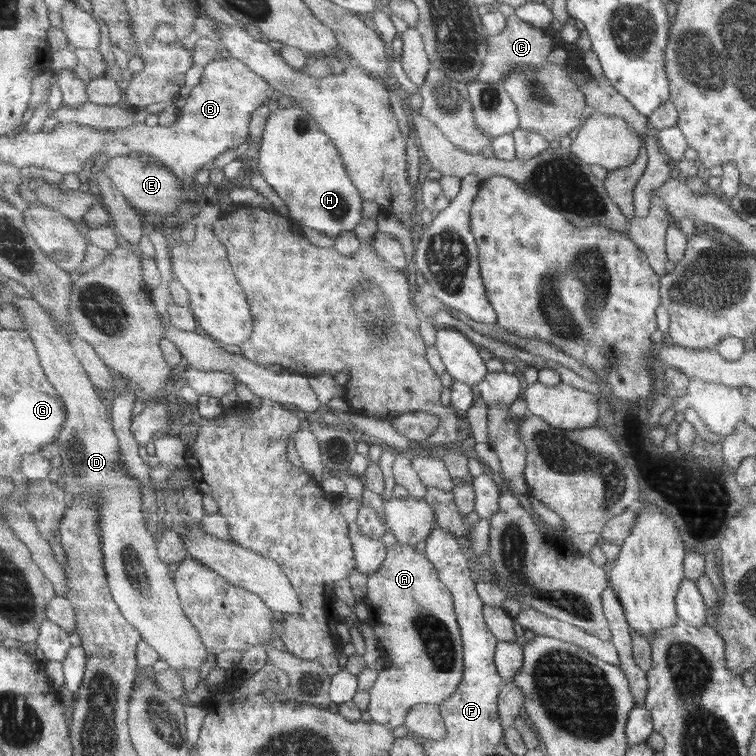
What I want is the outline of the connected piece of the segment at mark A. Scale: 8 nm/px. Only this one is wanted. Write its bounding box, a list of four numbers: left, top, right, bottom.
[364,542,462,731]

